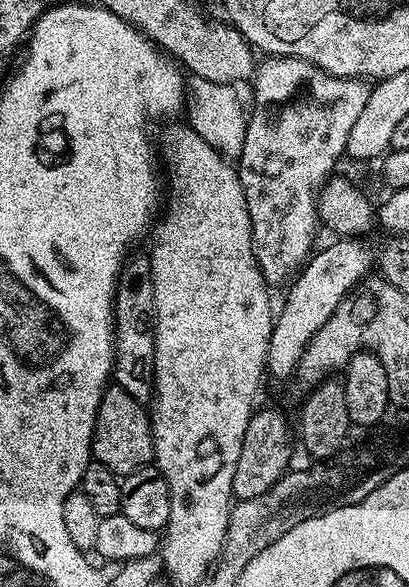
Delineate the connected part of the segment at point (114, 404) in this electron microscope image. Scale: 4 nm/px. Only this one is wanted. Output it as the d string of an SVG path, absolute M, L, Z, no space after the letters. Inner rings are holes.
M117 386L105 389L94 423L94 441L90 447L93 459L112 470L119 478L126 477L137 468L147 467L154 458L154 439L150 433L150 414L147 405L142 404L128 390Z

